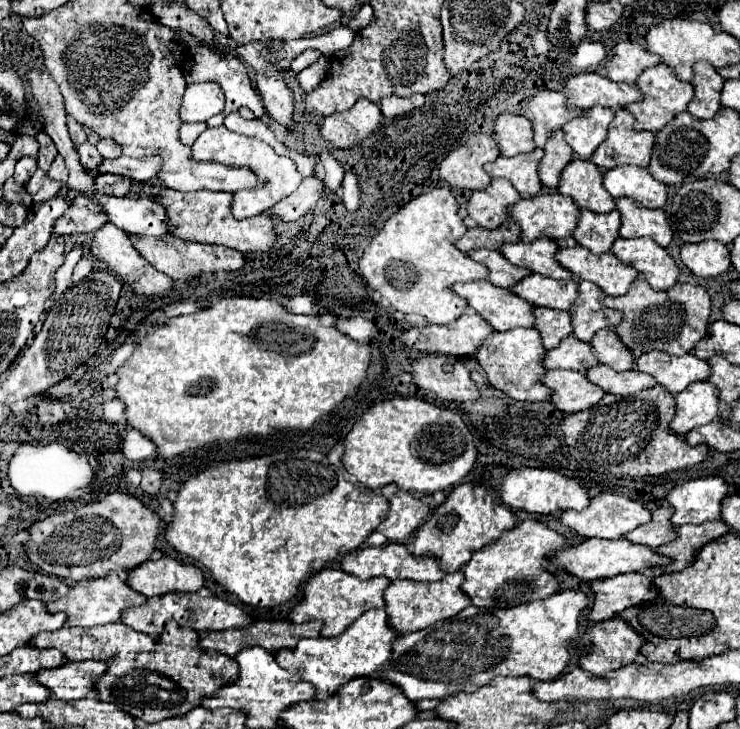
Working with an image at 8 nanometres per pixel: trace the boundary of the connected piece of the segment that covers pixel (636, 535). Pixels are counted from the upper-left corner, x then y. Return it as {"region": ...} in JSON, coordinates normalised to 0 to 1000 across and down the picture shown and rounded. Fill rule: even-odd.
{"region":[[[904,693],[888,695],[880,704],[880,715],[866,720],[866,723],[861,723],[850,734],[845,734],[845,739],[853,742],[853,745],[874,748],[880,753],[904,745],[904,739],[909,739],[909,720],[904,717],[907,704],[909,704],[909,695],[904,695]]]}

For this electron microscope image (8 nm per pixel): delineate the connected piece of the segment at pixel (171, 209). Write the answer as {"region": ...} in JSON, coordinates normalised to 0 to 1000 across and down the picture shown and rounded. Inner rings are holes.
{"region":[[[226,259],[215,265],[207,276],[223,287],[231,320],[242,328],[301,336],[309,342],[320,342],[326,347],[334,347],[334,344],[358,347],[374,328],[369,320],[372,306],[366,306],[361,295],[347,295],[347,298],[328,300],[328,303],[315,300],[315,295],[309,292],[309,273],[312,273],[312,265],[291,265],[291,262],[242,265],[242,262]]]}

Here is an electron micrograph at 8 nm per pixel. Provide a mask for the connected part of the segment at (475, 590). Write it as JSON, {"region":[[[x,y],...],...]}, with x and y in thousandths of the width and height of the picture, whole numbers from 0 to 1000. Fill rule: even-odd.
{"region":[[[720,712],[704,715],[672,742],[636,761],[636,770],[626,781],[628,797],[623,800],[623,811],[636,822],[636,830],[655,835],[685,835],[712,824],[739,822],[755,808],[755,797],[747,786],[736,783],[736,775],[742,761],[764,748],[769,748],[766,739],[739,720]]]}

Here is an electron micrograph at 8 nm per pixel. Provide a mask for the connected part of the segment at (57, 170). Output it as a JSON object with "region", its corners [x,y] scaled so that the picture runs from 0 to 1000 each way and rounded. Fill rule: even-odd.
{"region":[[[77,213],[74,218],[72,218],[72,224],[69,224],[69,229],[66,229],[66,235],[64,235],[64,240],[69,243],[69,246],[80,246],[80,248],[91,248],[91,243],[93,243],[93,235],[91,235],[91,229],[88,229],[88,221],[82,218],[82,213]]]}

